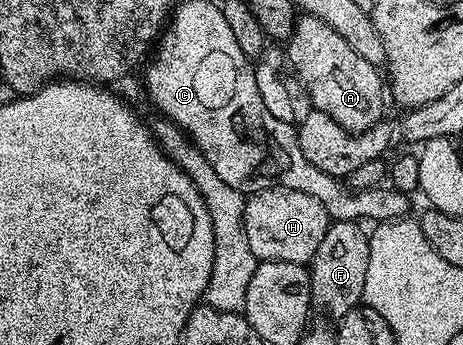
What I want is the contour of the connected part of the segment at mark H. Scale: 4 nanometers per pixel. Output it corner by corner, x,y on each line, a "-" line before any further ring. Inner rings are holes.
263,189
250,194
243,203
243,226
245,239
249,239
251,253
259,261
284,261
306,266
313,259
325,231
329,218
325,207
313,195
292,189

